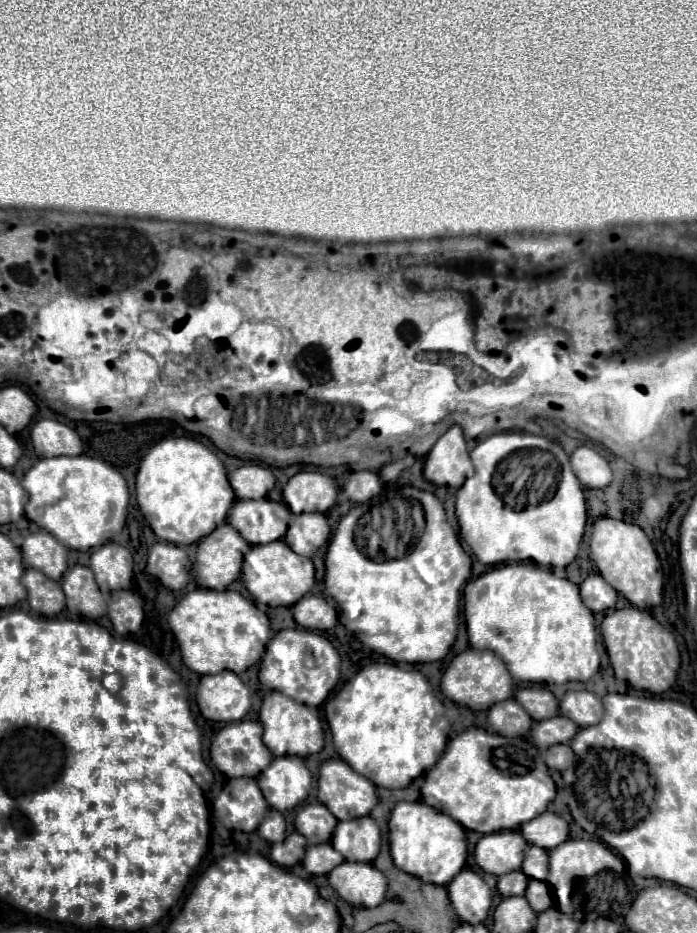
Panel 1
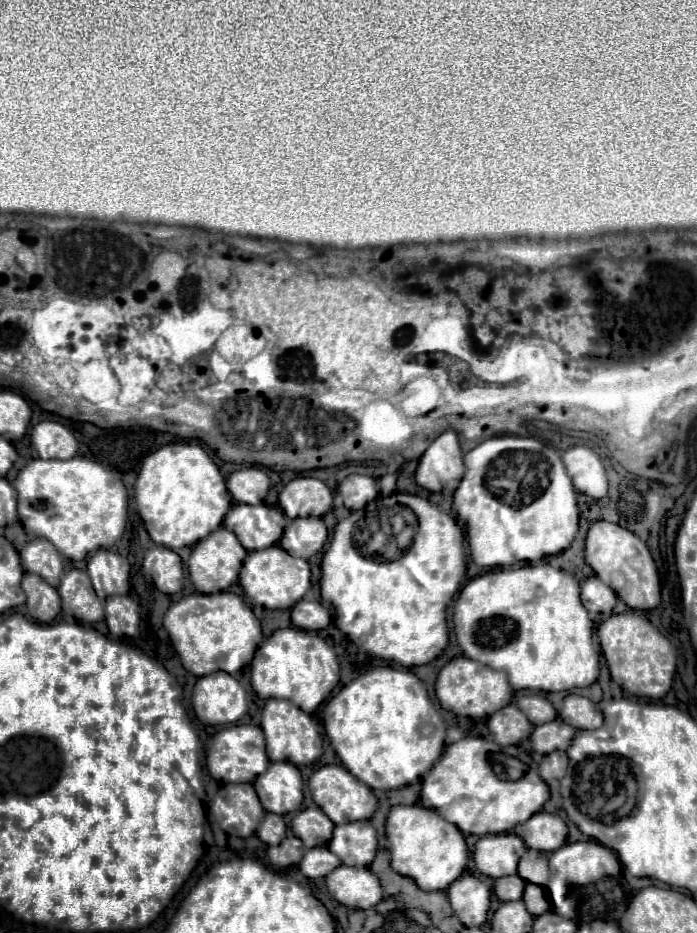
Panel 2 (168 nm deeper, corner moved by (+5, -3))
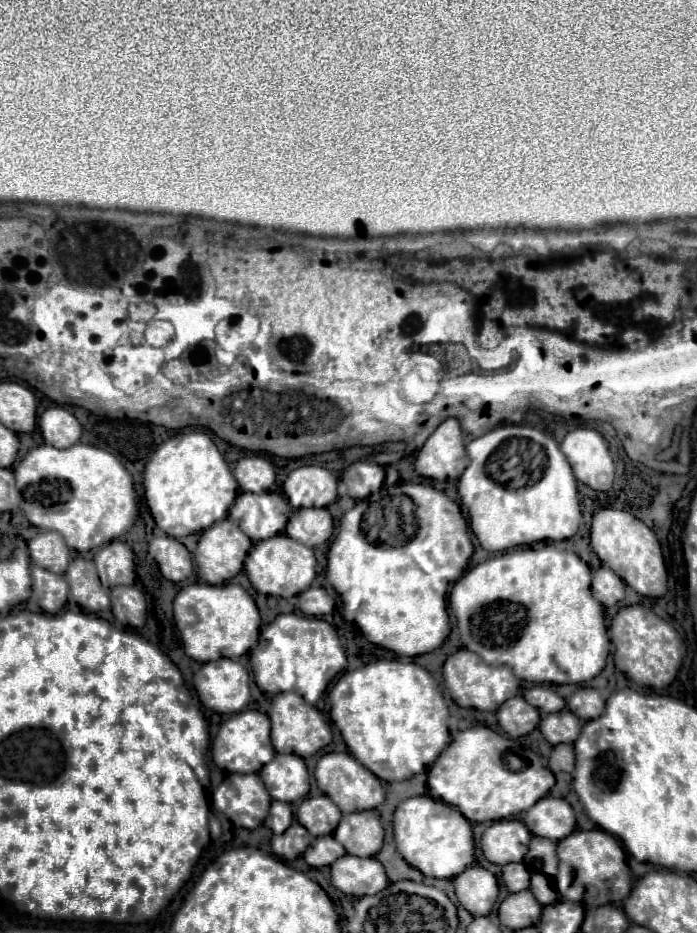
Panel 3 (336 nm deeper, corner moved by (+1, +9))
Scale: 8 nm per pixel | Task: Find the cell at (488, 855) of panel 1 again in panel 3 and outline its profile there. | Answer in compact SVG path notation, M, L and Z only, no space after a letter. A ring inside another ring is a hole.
M515 819L494 821L481 836L481 850L493 864L505 866L509 862L521 862L531 834L525 824Z

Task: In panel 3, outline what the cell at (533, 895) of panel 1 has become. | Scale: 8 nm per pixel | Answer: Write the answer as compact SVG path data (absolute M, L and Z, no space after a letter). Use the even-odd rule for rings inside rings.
M533 874L529 890L535 894L537 902L541 902L543 906L557 902L557 892L553 890L553 886L545 874Z

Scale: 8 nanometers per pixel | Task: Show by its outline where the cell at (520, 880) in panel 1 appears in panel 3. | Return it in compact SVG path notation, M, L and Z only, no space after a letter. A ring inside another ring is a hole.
M505 864L503 866L503 882L509 892L521 892L529 888L531 874L523 864Z

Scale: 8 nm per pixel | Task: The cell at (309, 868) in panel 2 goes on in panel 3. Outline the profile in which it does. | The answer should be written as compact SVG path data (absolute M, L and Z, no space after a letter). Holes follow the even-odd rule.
M319 836L305 852L305 862L313 868L331 866L337 858L345 856L345 848L333 836Z

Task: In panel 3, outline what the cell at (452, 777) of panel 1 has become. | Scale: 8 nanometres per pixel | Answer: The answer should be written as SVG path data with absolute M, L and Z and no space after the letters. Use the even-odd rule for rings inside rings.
M477 726L459 732L451 744L429 768L429 794L455 806L469 822L489 822L509 818L523 810L529 810L537 800L549 794L555 784L555 776L541 764L535 752L519 748L507 736L493 732L491 728ZM529 754L529 764L521 770L511 770L509 762L513 756Z

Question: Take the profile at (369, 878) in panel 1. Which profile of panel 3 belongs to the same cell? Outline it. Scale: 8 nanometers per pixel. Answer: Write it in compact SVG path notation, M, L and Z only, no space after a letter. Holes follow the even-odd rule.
M345 854L331 866L331 882L343 894L377 894L389 884L383 864L377 858L359 858Z

